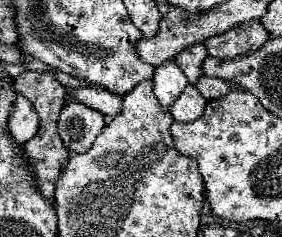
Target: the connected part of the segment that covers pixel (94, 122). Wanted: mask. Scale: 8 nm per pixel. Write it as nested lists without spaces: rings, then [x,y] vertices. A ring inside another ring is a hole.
[[[71,101],[61,109],[59,135],[73,153],[87,153],[103,127],[103,115],[83,103]]]

